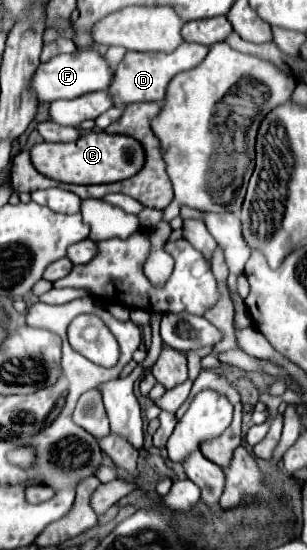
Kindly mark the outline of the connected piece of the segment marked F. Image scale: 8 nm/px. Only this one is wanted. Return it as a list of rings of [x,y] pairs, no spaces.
[[[77,49],[71,55],[57,55],[47,63],[41,63],[31,85],[41,103],[52,103],[55,100],[75,99],[81,95],[98,90],[107,90],[115,75],[107,59],[95,49]]]

